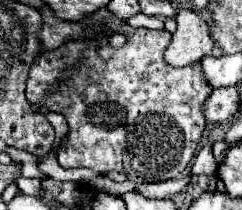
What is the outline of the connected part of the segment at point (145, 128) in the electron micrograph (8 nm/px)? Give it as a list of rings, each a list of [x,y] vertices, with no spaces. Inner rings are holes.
[[[122,24],[118,32],[128,40],[120,48],[110,46],[108,36],[98,36],[82,42],[66,42],[56,50],[40,54],[30,66],[26,100],[34,106],[46,106],[66,118],[70,130],[58,150],[58,162],[62,168],[86,166],[98,174],[116,170],[124,172],[128,180],[136,184],[180,178],[200,144],[206,126],[202,104],[210,96],[212,88],[206,86],[206,80],[202,80],[200,64],[172,68],[164,62],[164,50],[168,48],[172,36],[168,30],[132,28],[130,24]],[[70,66],[76,68],[74,74],[62,78],[64,70]]]

